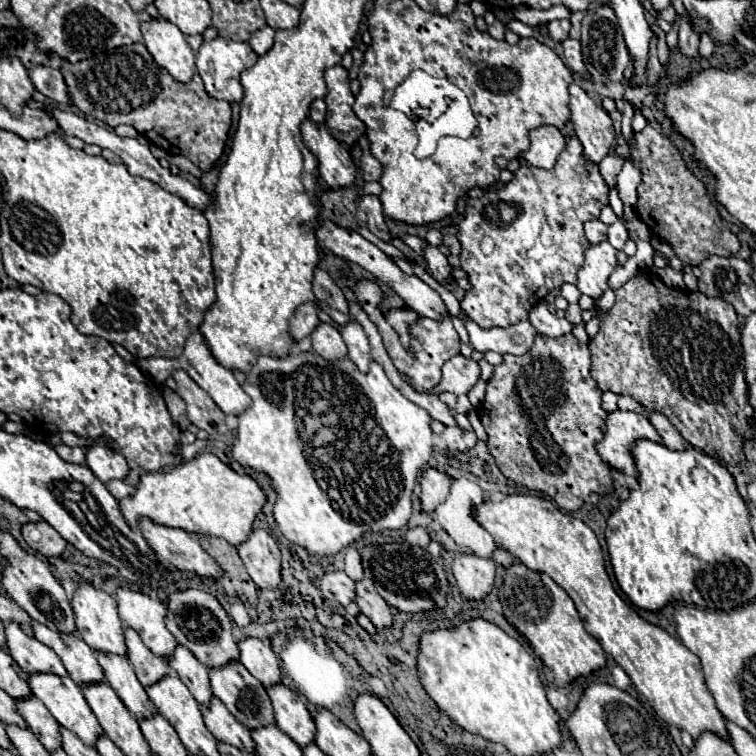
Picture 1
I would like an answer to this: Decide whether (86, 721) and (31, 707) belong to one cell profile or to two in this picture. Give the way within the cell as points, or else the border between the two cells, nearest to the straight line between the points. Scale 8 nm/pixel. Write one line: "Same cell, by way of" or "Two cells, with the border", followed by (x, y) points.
Two cells, with the border (33, 695), (46, 705), (50, 714), (56, 718), (61, 727)

